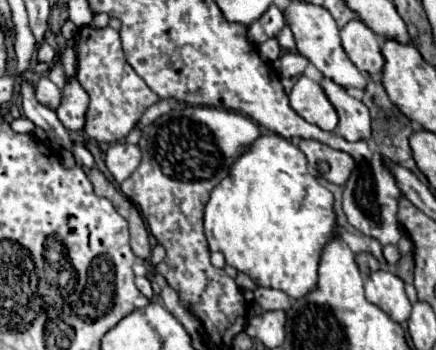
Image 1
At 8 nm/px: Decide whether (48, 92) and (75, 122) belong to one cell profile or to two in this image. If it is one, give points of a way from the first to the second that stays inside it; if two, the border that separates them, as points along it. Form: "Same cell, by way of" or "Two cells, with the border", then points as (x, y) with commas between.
Two cells, with the border (55, 110), (60, 106), (63, 95), (63, 88)

